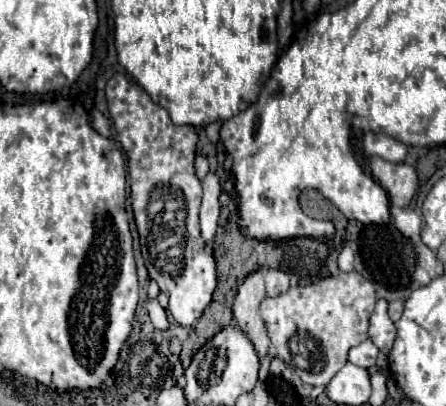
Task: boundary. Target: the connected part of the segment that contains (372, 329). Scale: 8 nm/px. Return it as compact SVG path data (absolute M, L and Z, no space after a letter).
M379 299L377 307L371 315L371 325L369 325L369 337L383 353L389 353L393 347L393 341L395 341L395 325L387 315L387 307L389 307L389 303Z

